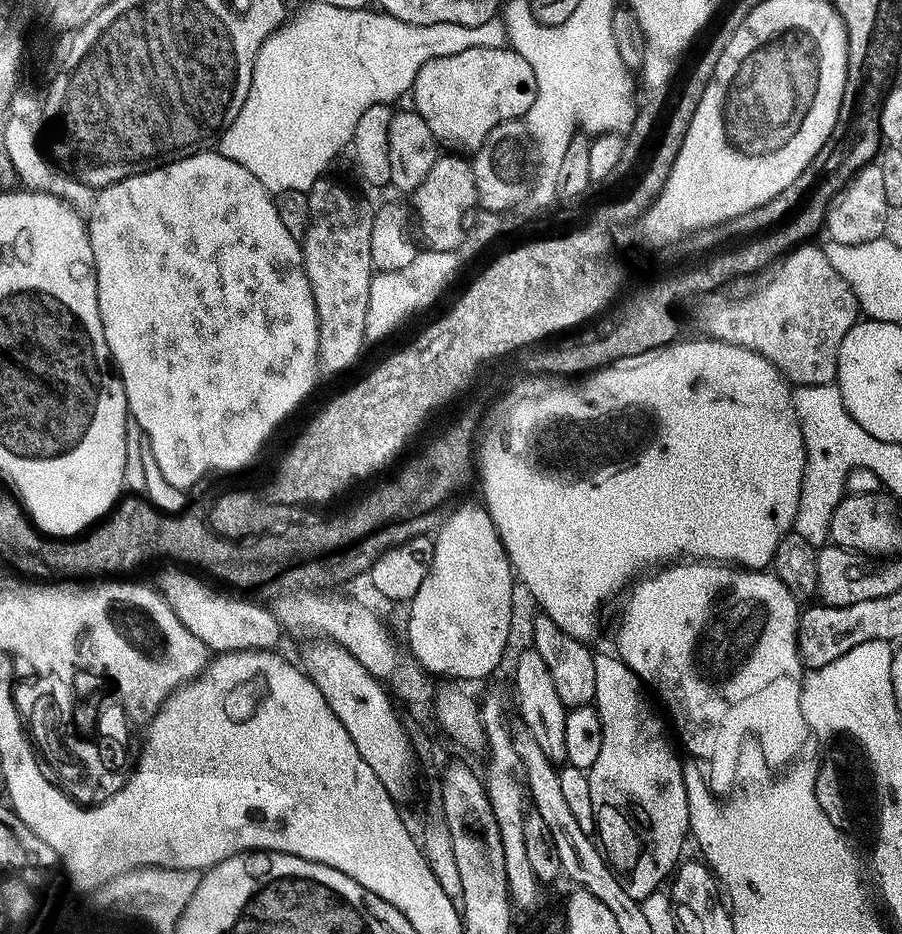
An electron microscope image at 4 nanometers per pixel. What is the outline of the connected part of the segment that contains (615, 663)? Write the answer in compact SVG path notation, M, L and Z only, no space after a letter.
M597 651L593 658L596 673L593 701L602 726L602 750L598 750L594 766L587 769L590 802L594 802L595 835L598 837L599 849L625 890L659 889L681 863L680 851L684 848L684 839L687 841L690 836L690 806L684 781L686 768L680 765L664 733L665 721L660 721L652 709L653 701L645 685L619 656L608 652Z

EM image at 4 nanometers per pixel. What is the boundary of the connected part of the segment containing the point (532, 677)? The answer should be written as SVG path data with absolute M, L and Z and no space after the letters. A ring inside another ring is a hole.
M532 646L526 647L516 660L516 669L512 672L512 684L516 687L516 708L520 711L520 720L526 731L532 735L534 743L550 763L560 766L568 759L566 754L566 718L569 709L558 698L557 687L550 676L549 667Z

